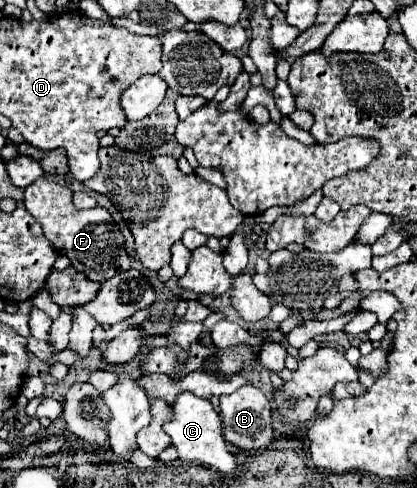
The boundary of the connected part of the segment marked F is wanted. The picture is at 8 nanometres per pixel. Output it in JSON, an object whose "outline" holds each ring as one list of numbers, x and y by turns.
{"outline":[[44,177,24,189,24,205,28,213,36,221,40,221,46,239,56,247,56,251,66,255,72,267,84,273,88,279,104,283,110,277,130,269,130,257,124,249,124,237,106,209,94,207,78,211,72,205,72,191,66,185,52,183]]}

